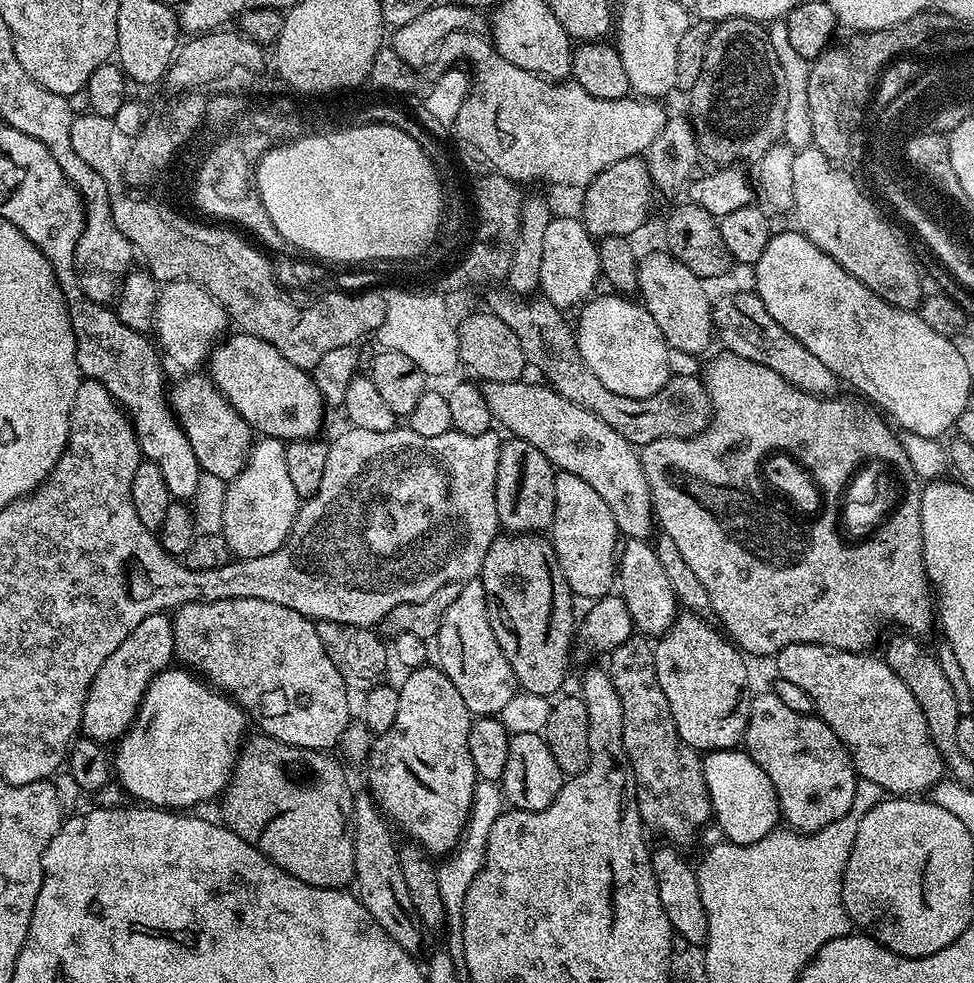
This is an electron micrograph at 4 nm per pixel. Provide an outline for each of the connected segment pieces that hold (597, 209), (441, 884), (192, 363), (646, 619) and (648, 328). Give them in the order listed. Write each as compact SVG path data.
M640 156L622 158L622 162L614 162L598 178L594 178L583 189L584 213L582 219L588 228L589 234L594 238L605 236L631 237L648 220L652 212L652 178L648 173L647 159Z
M479 781L472 799L471 814L468 825L452 852L448 854L437 867L437 884L440 896L445 906L449 925L456 928L461 922L461 911L464 909L466 890L475 878L478 870L484 864L485 846L489 838L490 827L500 816L504 808L501 789L491 781Z
M193 280L170 281L159 289L156 298L154 336L163 355L167 359L169 356L178 367L184 368L180 370L203 369L200 367L203 364L205 367L209 363L213 348L225 335L224 327L229 327L229 324L224 307L205 288L198 286Z
M648 540L623 541L618 552L618 592L624 597L630 610L632 627L648 638L659 638L671 628L678 615L676 592L672 580L660 561L660 556L651 548Z
M620 294L611 295L600 297L597 295L583 305L584 317L578 322L575 321L574 324L576 350L586 362L586 366L590 370L594 370L598 382L602 382L602 386L606 386L606 390L614 390L614 394L622 394L626 398L650 398L650 394L658 394L658 390L662 390L662 386L666 386L670 375L668 340L662 334L662 330L658 330L658 322L654 322L654 318L650 318L643 303L637 302L635 299L632 301L632 298L625 298Z

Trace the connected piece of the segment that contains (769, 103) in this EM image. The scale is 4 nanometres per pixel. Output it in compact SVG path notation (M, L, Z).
M730 18L719 21L713 27L702 58L702 70L698 74L698 82L694 82L690 99L690 119L696 132L696 143L700 145L703 159L713 160L713 165L729 166L744 162L740 160L760 162L769 155L774 145L781 143L786 126L786 78L761 21Z

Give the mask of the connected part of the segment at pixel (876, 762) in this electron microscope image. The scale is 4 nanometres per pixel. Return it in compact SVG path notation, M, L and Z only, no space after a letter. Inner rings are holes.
M795 644L776 653L775 675L786 682L796 683L804 693L810 694L815 715L824 721L833 736L840 739L859 779L878 782L885 793L896 798L916 798L931 793L933 786L945 779L946 769L944 759L930 738L922 706L918 706L918 698L910 694L910 686L890 670L883 658L868 655L872 654L867 651L843 652L821 644Z

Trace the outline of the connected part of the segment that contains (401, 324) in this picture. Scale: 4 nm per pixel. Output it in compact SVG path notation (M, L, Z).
M382 288L379 293L386 306L386 316L382 326L376 331L376 339L378 338L385 351L404 354L430 378L444 376L456 368L459 369L457 327L455 321L452 322L450 318L443 295L398 288Z

